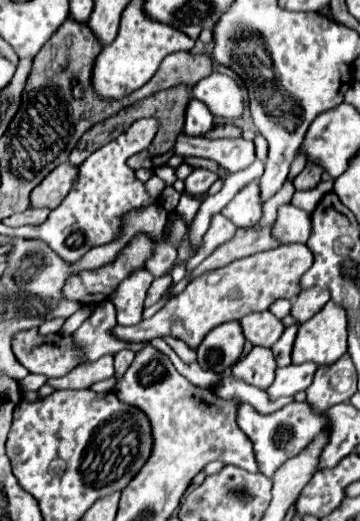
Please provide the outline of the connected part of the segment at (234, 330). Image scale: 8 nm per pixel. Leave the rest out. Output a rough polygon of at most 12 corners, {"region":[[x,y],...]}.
{"region":[[240,322],[216,326],[198,346],[204,370],[224,372],[244,348]]}

